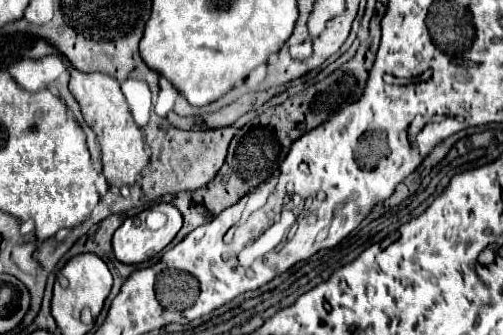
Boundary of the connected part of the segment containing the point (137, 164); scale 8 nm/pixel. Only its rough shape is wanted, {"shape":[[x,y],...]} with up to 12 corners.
{"shape":[[73,68],[69,90],[101,146],[109,186],[149,154],[119,82]]}

